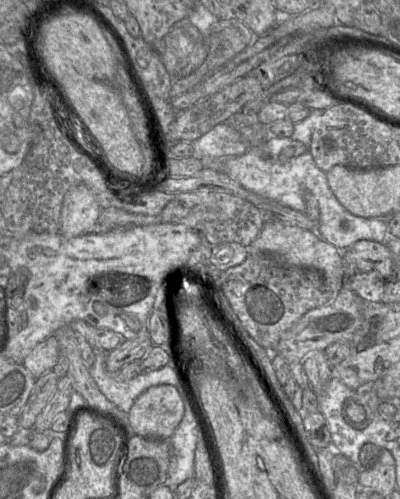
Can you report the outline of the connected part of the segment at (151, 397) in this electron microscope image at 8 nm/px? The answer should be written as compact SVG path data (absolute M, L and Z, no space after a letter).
M172 385L153 386L143 392L128 412L135 435L169 440L179 426L185 404L178 389Z

